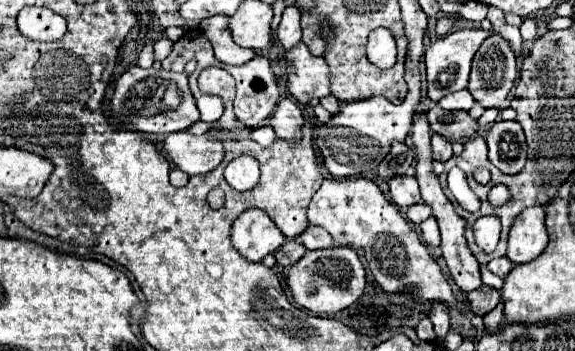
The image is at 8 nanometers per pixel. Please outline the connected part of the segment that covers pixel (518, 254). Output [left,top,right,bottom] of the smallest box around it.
[506,207,548,263]

